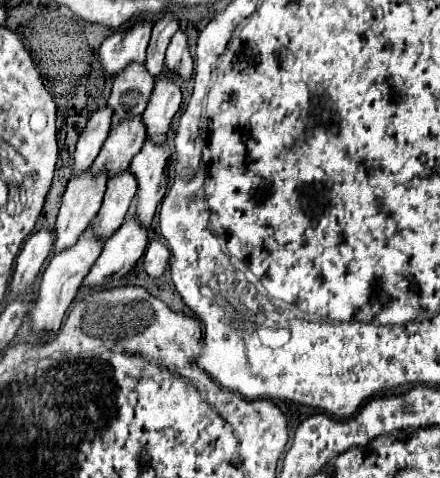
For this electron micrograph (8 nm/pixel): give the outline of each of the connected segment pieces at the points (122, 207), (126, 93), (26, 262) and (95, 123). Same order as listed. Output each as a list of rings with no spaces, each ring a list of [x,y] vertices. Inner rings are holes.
[[[130,169],[108,179],[108,189],[102,207],[92,223],[92,229],[98,237],[110,237],[122,225],[134,195],[136,195],[136,177],[132,177]]]
[[[142,63],[126,65],[116,77],[108,105],[114,109],[114,121],[142,115],[154,85],[154,77]]]
[[[42,227],[32,237],[28,237],[28,241],[24,243],[24,247],[16,259],[16,269],[14,269],[12,283],[10,283],[12,297],[22,293],[36,279],[42,263],[46,261],[46,257],[52,251],[54,237],[56,237],[54,229],[50,229],[50,227]]]
[[[108,105],[100,107],[98,111],[94,111],[90,115],[90,119],[88,119],[78,143],[76,143],[74,173],[88,169],[94,163],[108,131],[110,131],[110,121],[112,121],[112,109],[108,109]]]

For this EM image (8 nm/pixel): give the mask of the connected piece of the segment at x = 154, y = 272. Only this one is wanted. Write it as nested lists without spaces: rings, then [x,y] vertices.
[[[156,237],[148,243],[148,249],[144,253],[144,269],[148,275],[152,277],[160,277],[164,273],[164,269],[168,267],[168,259],[170,253],[166,249],[166,245]]]

